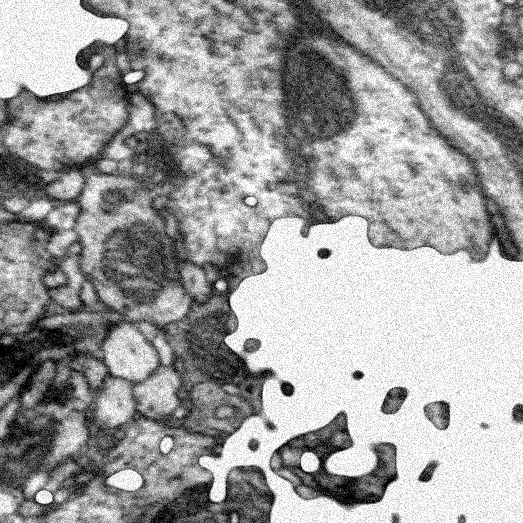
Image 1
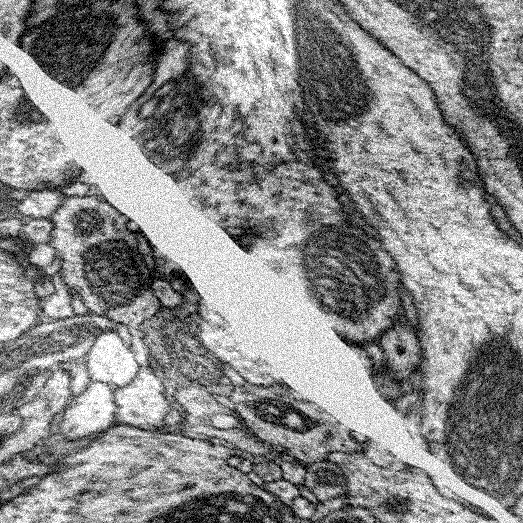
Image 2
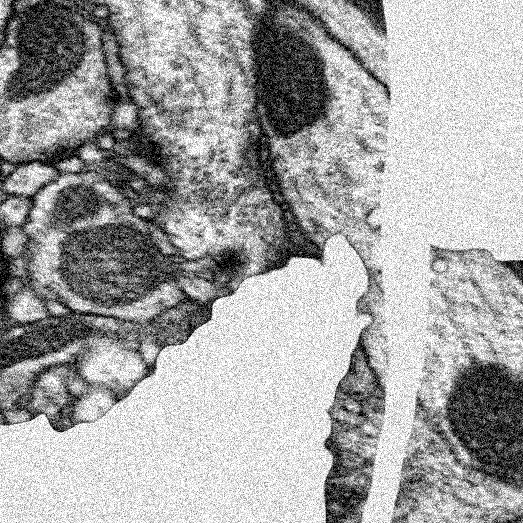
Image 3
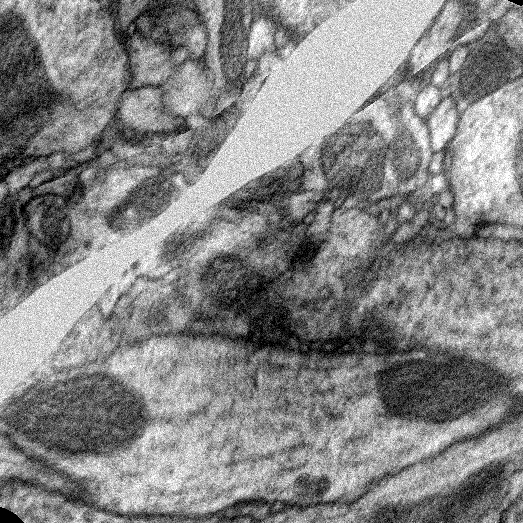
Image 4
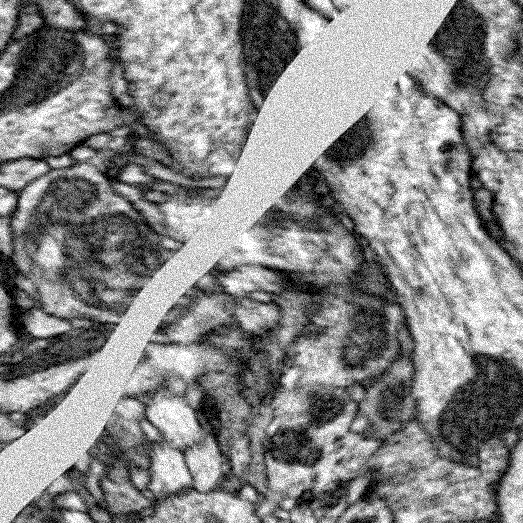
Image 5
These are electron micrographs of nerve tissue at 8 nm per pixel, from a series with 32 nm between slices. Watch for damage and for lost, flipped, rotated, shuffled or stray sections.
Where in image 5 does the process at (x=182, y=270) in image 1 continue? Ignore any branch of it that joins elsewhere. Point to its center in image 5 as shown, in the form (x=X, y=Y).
(x=259, y=319)

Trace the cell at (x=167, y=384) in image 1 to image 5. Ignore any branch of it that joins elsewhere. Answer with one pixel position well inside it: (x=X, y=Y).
(x=207, y=470)

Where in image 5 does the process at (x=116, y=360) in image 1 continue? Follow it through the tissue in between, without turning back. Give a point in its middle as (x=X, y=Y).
(x=177, y=425)

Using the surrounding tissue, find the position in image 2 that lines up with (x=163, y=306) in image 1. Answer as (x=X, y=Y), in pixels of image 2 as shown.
(x=136, y=306)

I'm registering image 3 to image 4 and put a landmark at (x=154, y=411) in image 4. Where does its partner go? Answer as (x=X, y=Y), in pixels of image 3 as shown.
(x=464, y=357)

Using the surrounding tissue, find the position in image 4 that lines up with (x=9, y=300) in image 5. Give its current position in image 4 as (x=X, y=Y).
(x=286, y=24)

